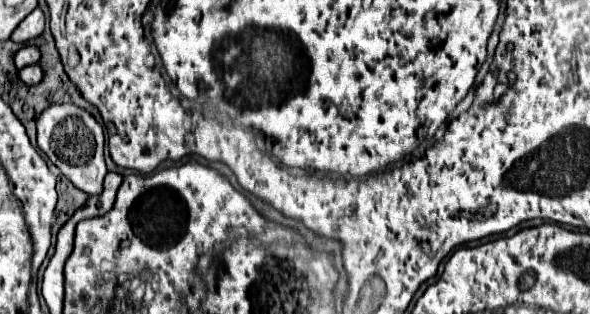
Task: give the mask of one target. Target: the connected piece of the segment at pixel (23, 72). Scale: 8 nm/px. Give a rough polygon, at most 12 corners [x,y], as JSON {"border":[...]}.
{"border":[[28,65],[20,69],[20,79],[26,85],[42,81],[42,67]]}

